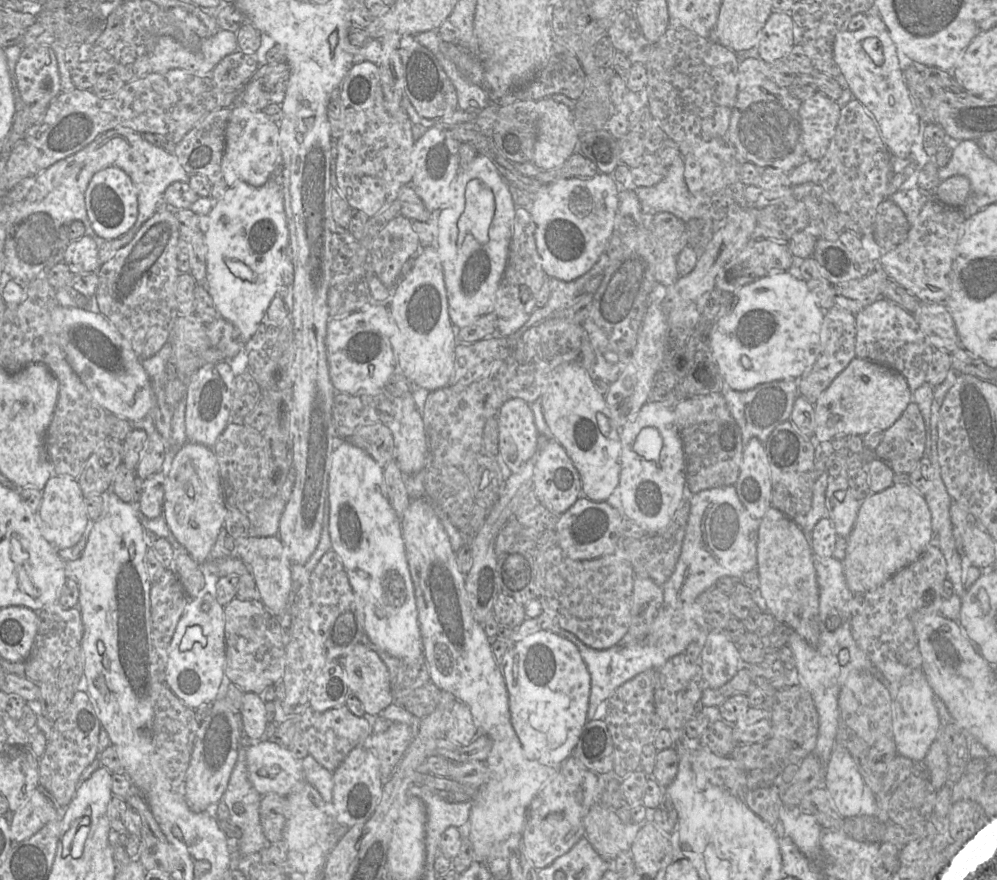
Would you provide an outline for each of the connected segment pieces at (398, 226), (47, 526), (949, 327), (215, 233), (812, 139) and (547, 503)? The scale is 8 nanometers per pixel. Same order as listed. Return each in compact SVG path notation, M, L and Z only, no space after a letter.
M398 214L378 232L370 247L374 274L386 287L393 288L403 264L417 251L420 241L411 220Z
M52 475L42 490L38 518L42 535L58 550L70 549L76 545L89 521L84 495L77 480L72 477Z
M920 302L913 315L935 350L951 354L957 347L962 347L954 320L944 303Z
M238 182L227 188L223 198L211 208L208 214L208 229L204 234L204 241L207 246L207 275L204 285L212 297L219 316L228 320L238 328L242 341L246 344L255 333L258 325L261 323L268 306L272 299L276 296L277 290L281 285L283 285L283 270L286 264L293 263L290 258L290 237L281 186L262 185L260 187L254 187L244 182Z
M821 92L801 101L799 116L807 156L820 160L835 135L841 107Z
M552 437L544 444L536 461L532 489L539 502L557 516L582 495L577 469L565 449Z

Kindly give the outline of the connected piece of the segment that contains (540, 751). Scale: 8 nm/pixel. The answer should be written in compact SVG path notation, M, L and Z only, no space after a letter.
M550 631L530 632L509 644L501 671L509 696L511 723L525 757L559 768L573 754L588 722L591 679L578 648Z

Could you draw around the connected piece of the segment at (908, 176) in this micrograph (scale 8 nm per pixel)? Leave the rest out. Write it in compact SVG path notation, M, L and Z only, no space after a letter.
M919 139L913 145L908 160L894 160L893 175L886 190L886 198L890 198L897 191L918 188L918 174L930 159L931 157L926 154L924 146Z

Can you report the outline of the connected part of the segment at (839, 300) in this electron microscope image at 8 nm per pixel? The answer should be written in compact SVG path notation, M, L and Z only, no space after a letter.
M877 264L865 277L834 286L834 303L856 315L882 297L888 278L885 270Z

